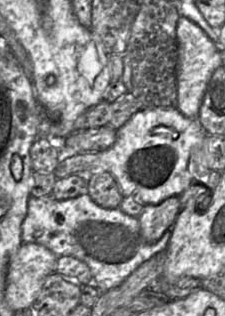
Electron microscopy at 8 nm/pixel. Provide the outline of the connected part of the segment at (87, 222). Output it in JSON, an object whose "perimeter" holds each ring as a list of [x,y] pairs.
{"perimeter":[[[88,194],[66,200],[31,195],[21,236],[23,243],[40,244],[57,257],[73,256],[86,263],[91,270],[93,283],[103,293],[122,284],[141,264],[165,251],[171,231],[167,230],[157,242],[148,243],[141,236],[137,217],[125,214],[119,207],[100,207]]]}

